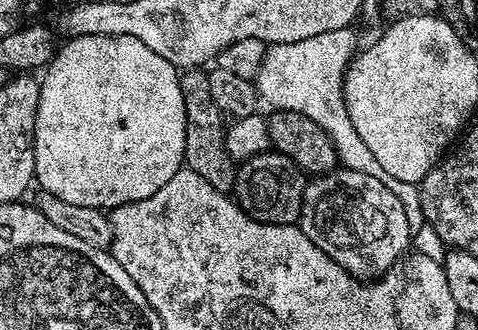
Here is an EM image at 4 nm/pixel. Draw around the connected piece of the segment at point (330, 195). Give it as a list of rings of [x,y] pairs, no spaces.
[[[336,167],[330,173],[312,176],[305,187],[305,195],[301,203],[301,215],[298,227],[333,263],[337,263],[346,273],[366,283],[374,281],[388,273],[399,258],[412,248],[413,235],[409,231],[409,219],[405,219],[405,207],[401,207],[401,199],[389,191],[381,183],[381,179],[373,179],[373,175],[365,175],[361,171]]]

